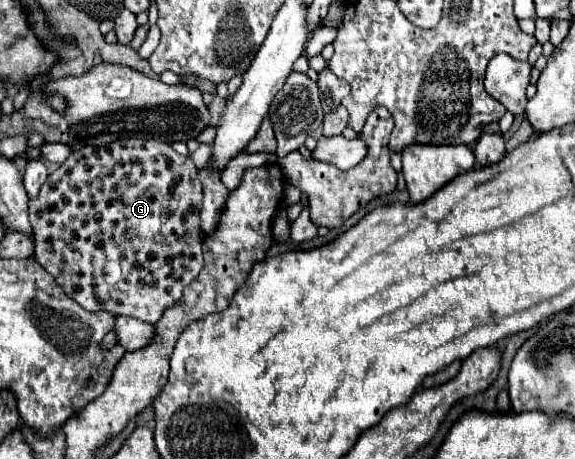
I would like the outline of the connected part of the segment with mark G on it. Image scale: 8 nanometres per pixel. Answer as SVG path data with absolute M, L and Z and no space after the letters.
M120 139L108 145L92 147L86 145L70 153L70 157L48 175L46 183L42 185L36 199L30 199L30 225L36 241L34 257L38 263L50 271L62 291L82 305L86 311L108 311L112 315L134 317L144 323L156 323L164 309L170 307L174 301L180 299L182 289L200 273L202 269L202 247L200 247L200 207L202 207L202 185L196 175L196 165L190 157L178 155L170 145L160 141L142 141L142 139Z

